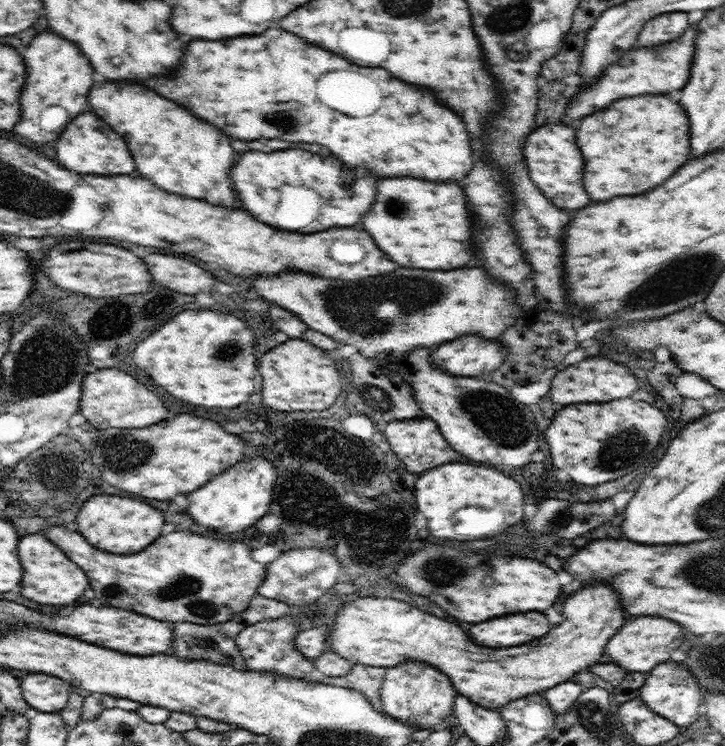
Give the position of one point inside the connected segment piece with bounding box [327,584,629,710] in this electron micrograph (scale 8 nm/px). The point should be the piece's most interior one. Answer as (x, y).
(379, 632)

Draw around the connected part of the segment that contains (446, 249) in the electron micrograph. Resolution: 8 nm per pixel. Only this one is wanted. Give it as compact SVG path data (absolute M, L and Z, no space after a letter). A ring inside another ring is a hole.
M382 178L378 180L376 200L366 212L362 224L370 232L378 248L400 266L450 270L462 268L474 258L472 250L472 214L466 206L466 196L456 182L428 182L422 178ZM422 224L422 232L416 230Z

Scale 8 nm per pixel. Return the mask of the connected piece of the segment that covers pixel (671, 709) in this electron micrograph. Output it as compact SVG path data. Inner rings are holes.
M674 660L658 664L647 674L644 686L638 692L638 697L646 703L650 710L666 718L666 720L670 720L683 730L684 726L689 727L698 720L698 706L704 702L704 693L698 685L698 679L694 678L684 666L680 666L680 664L670 666L670 662L674 662Z

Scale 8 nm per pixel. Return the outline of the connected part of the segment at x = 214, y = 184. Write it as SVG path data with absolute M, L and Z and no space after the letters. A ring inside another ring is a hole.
M104 76L94 78L88 100L94 112L126 140L142 178L154 180L153 184L166 192L204 200L218 207L240 208L238 193L230 182L230 168L236 162L236 152L216 126L198 120L186 112L186 108L152 90L130 82L108 82ZM144 144L146 154L138 154Z

